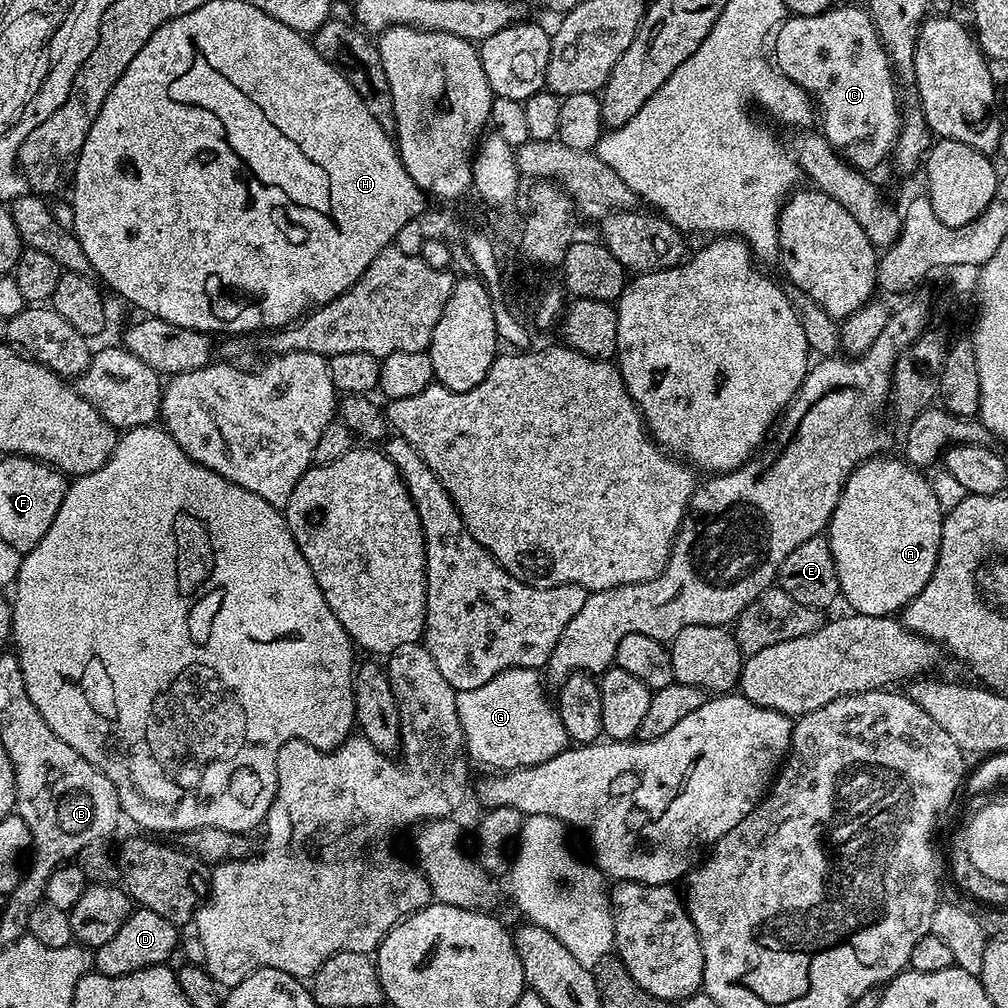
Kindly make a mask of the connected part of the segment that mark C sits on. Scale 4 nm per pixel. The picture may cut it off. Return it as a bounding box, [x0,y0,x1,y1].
[777,4,902,170]

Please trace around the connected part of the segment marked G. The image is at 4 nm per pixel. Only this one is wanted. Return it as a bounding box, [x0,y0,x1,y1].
[456,668,570,770]

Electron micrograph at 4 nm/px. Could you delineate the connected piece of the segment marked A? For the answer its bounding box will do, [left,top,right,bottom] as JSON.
[826,458,945,616]

